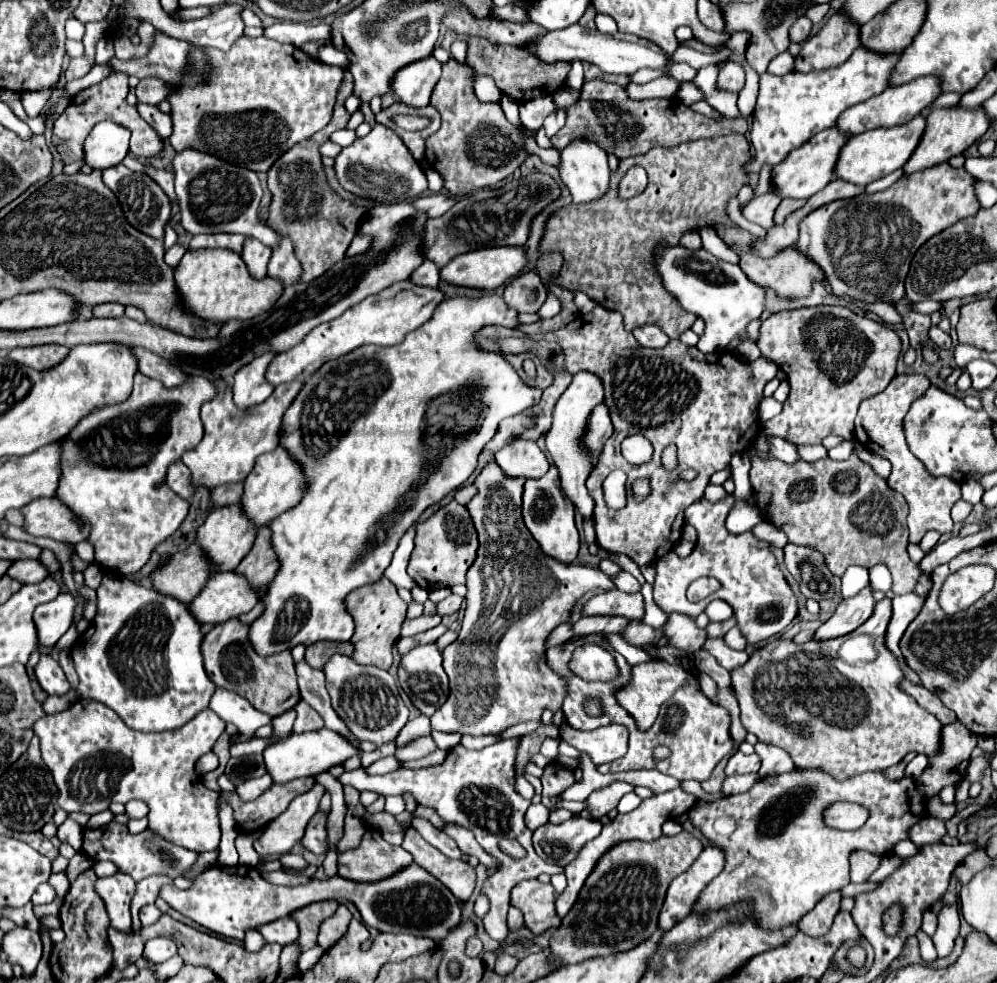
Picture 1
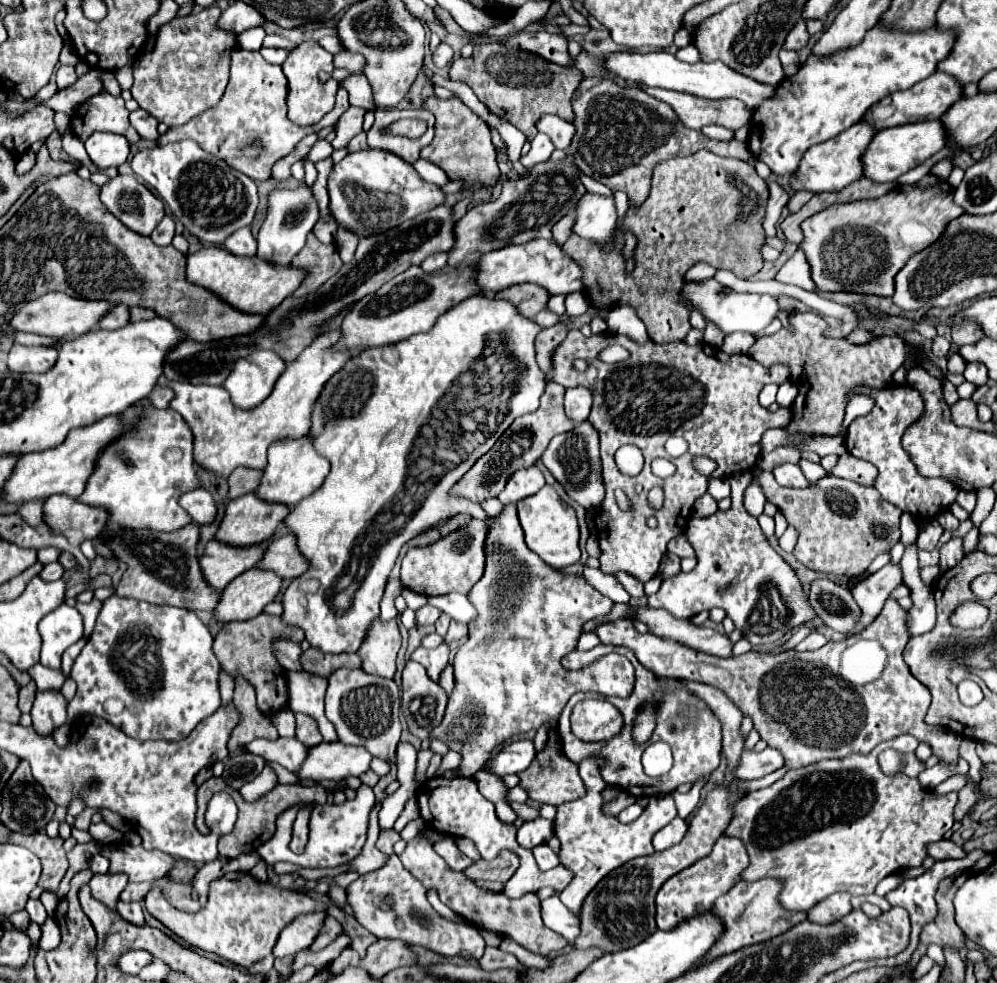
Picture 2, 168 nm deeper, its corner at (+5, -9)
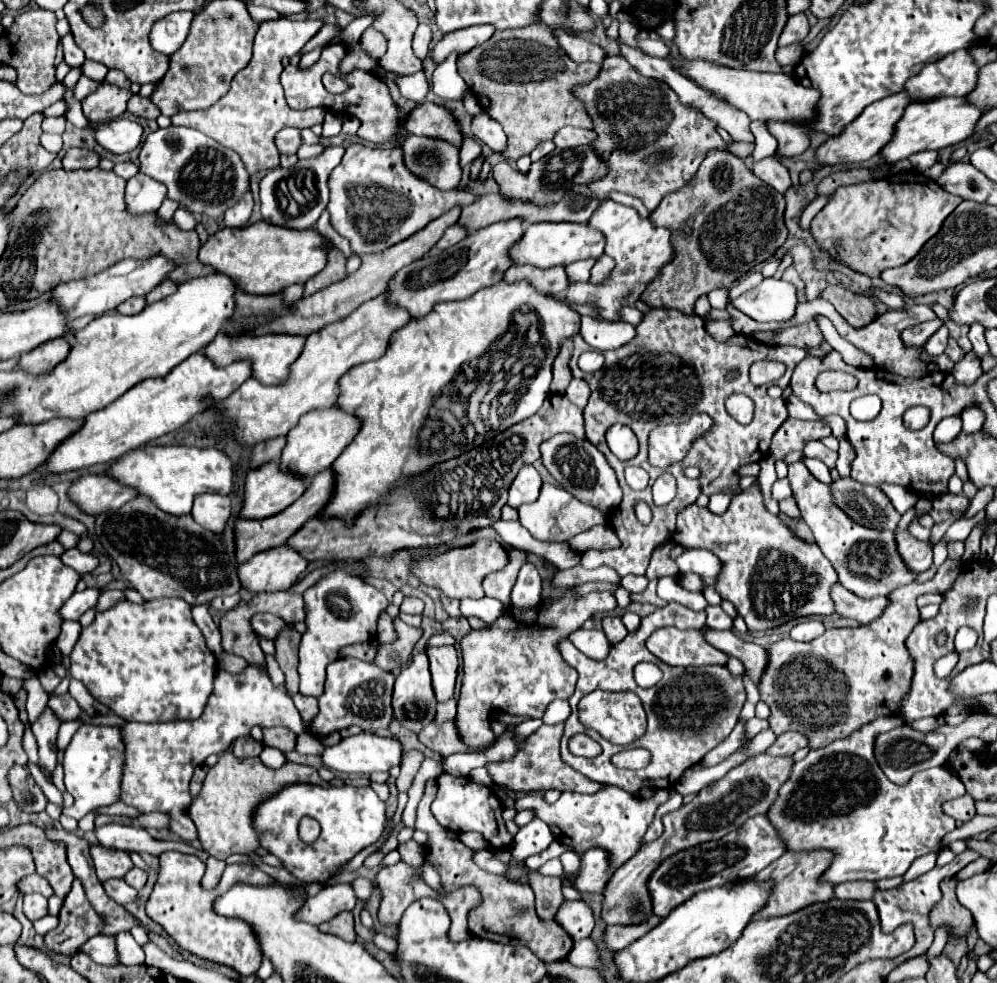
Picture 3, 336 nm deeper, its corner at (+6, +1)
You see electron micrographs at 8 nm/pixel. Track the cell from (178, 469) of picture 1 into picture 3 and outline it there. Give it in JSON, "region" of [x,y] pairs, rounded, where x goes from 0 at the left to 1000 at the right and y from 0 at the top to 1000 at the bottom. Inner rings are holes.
{"region":[[[206,501],[196,505],[192,523],[198,529],[198,533],[202,533],[204,537],[212,541],[222,541],[226,537],[230,521],[232,521],[232,513],[228,505],[218,501]]]}

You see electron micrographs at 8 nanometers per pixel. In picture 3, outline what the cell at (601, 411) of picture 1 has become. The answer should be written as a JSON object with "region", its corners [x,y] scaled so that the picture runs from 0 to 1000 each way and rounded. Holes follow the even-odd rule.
{"region":[[[563,439],[543,452],[543,466],[553,484],[583,511],[597,515],[609,523],[613,523],[615,517],[619,517],[619,513],[623,511],[623,496],[619,492],[615,476],[609,472],[607,464],[597,456],[597,452],[593,452],[589,446],[579,446],[577,442]]]}

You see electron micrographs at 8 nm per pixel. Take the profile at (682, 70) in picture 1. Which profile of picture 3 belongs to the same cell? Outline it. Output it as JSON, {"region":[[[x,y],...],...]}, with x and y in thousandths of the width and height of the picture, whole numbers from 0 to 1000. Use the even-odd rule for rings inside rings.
{"region":[[[669,59],[677,71],[685,77],[701,85],[703,90],[715,94],[717,98],[729,102],[731,106],[745,112],[751,122],[813,122],[817,118],[817,104],[821,102],[821,94],[815,90],[807,90],[799,85],[789,75],[765,75],[765,73],[749,73],[729,69],[711,61],[679,61]]]}

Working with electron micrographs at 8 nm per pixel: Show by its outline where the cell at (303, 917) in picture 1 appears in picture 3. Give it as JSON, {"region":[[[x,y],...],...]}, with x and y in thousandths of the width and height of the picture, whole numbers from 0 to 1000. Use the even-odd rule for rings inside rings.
{"region":[[[340,928],[334,936],[326,938],[320,942],[322,948],[326,950],[334,950],[334,952],[340,952],[348,958],[354,958],[356,956],[356,946],[354,946],[354,930],[352,928]]]}

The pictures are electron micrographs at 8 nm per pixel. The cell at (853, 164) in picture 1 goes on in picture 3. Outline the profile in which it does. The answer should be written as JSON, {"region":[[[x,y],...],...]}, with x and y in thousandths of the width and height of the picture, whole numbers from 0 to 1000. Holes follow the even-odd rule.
{"region":[[[942,100],[934,104],[916,104],[908,110],[904,122],[898,126],[894,142],[884,151],[882,159],[890,167],[898,167],[924,153],[944,153],[948,149],[962,146],[974,138],[982,118],[984,114],[968,100]]]}

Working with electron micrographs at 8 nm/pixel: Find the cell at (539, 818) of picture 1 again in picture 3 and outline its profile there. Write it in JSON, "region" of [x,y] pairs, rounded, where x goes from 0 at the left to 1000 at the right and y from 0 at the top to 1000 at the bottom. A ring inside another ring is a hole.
{"region":[[[537,832],[531,838],[521,842],[521,846],[515,852],[515,859],[513,859],[511,867],[515,869],[517,877],[525,877],[535,869],[545,867],[555,855],[557,852],[555,852],[555,846],[553,846],[551,838]]]}

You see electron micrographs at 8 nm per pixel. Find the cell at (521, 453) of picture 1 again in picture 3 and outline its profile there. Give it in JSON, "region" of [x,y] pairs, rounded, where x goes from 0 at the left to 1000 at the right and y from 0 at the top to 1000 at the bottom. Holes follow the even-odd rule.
{"region":[[[527,474],[523,480],[517,484],[513,496],[511,496],[511,515],[523,515],[529,511],[539,509],[543,498],[543,484],[537,474]]]}

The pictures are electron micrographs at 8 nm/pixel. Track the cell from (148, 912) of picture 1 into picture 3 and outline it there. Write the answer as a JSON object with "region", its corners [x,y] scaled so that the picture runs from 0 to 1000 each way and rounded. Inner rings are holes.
{"region":[[[107,895],[103,899],[103,903],[107,905],[107,911],[111,916],[115,916],[117,920],[129,920],[137,916],[137,905],[129,903],[129,899],[125,899],[125,895]]]}

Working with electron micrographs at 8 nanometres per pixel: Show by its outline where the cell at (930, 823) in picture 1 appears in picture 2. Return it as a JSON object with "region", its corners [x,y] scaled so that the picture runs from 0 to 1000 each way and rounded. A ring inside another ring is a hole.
{"region":[[[943,855],[943,857],[933,859],[931,869],[941,873],[941,875],[949,875],[949,873],[967,873],[969,865],[961,859],[957,859],[955,855]]]}

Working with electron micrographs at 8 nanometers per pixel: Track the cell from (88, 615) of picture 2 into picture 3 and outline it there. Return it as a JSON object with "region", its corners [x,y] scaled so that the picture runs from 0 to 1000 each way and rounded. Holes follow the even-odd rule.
{"region":[[[101,600],[99,604],[99,612],[97,612],[97,621],[105,621],[105,619],[111,619],[113,612],[119,610],[119,600]]]}

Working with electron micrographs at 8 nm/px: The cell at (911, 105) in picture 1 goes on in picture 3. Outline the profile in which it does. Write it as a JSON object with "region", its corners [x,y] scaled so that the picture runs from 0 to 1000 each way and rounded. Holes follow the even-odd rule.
{"region":[[[960,51],[930,65],[920,77],[908,83],[908,94],[916,104],[930,104],[944,98],[968,98],[976,92],[980,67],[970,51]]]}

